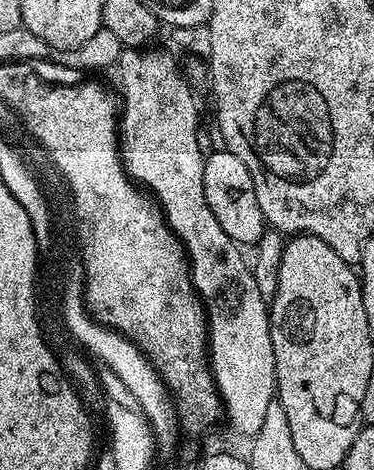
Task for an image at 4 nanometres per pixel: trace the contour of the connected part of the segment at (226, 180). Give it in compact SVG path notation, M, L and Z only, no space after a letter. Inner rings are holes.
M228 151L221 152L211 157L209 154L204 160L204 199L208 207L212 207L216 223L224 227L224 235L228 235L239 247L257 246L268 226L256 200L256 183L252 183L252 175L248 175L248 167L244 167L242 160Z

